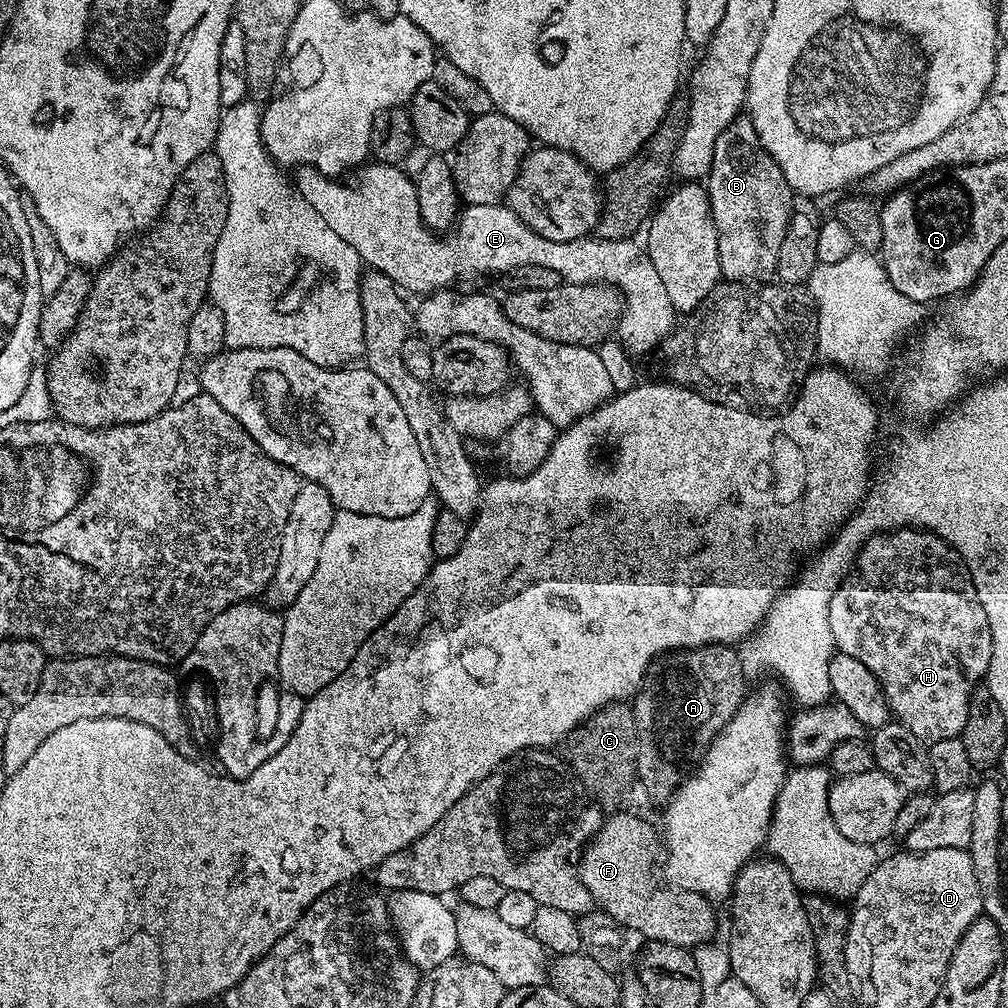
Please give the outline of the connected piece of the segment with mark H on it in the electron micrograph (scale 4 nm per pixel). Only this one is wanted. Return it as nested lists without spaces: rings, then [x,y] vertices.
[[[910,527],[877,534],[866,541],[852,571],[830,598],[830,634],[839,655],[856,658],[878,677],[891,715],[907,726],[910,734],[931,746],[963,732],[970,694],[988,675],[992,635],[968,567],[941,536]]]

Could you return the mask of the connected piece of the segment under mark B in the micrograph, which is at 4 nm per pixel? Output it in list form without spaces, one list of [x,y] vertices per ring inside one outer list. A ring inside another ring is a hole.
[[[747,114],[736,117],[722,132],[714,148],[714,162],[706,177],[708,201],[712,207],[714,226],[718,230],[718,262],[720,274],[728,282],[749,282],[775,277],[778,266],[778,250],[782,238],[786,238],[788,223],[792,217],[792,187],[784,180],[782,170],[774,158],[762,146]]]

